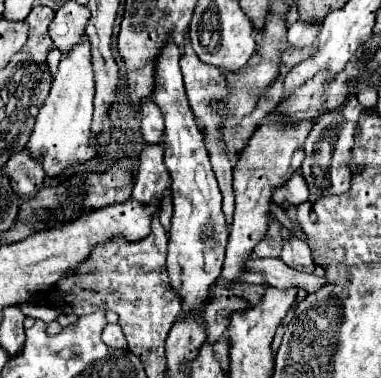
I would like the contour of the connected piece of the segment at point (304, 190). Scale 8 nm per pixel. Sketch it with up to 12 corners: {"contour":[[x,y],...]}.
{"contour":[[300,171],[272,191],[272,199],[286,207],[308,201],[308,187]]}

